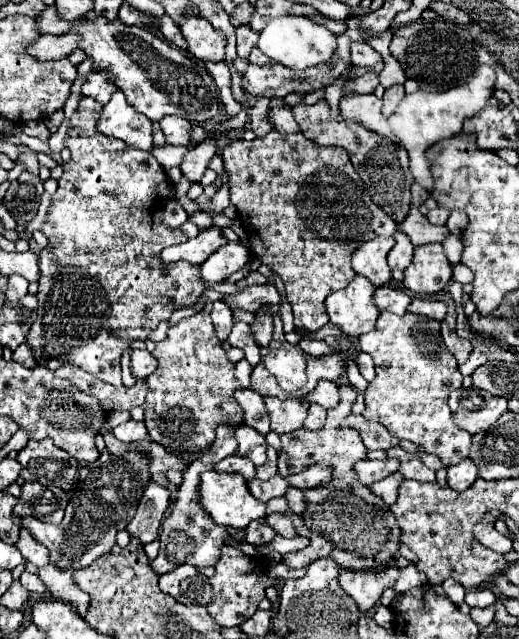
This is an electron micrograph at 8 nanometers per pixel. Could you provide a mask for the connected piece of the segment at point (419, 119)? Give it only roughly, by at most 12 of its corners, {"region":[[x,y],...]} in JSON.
{"region":[[495,71],[443,93],[405,95],[391,131],[415,181],[435,187],[425,151],[461,131],[493,95]]}

